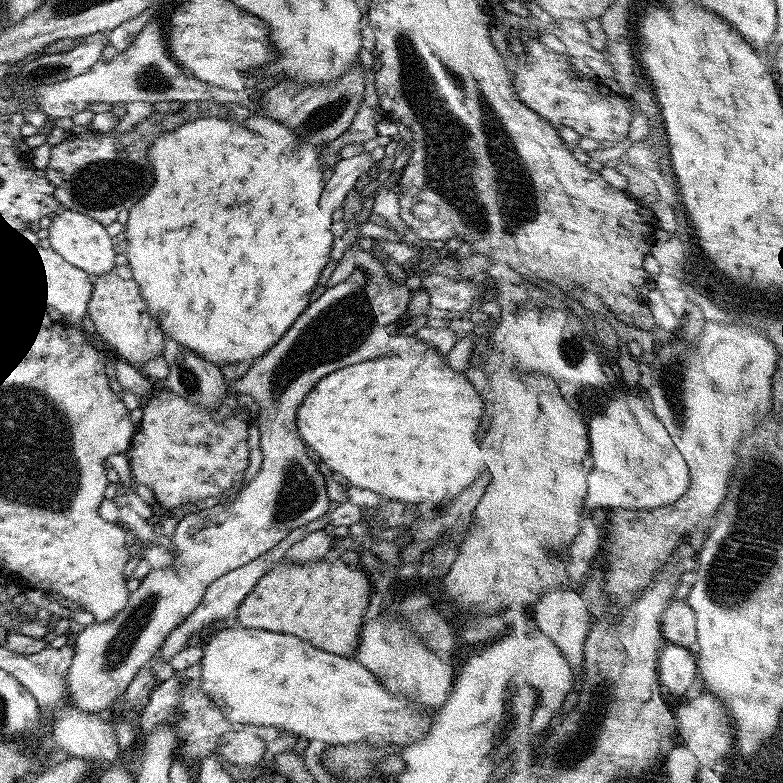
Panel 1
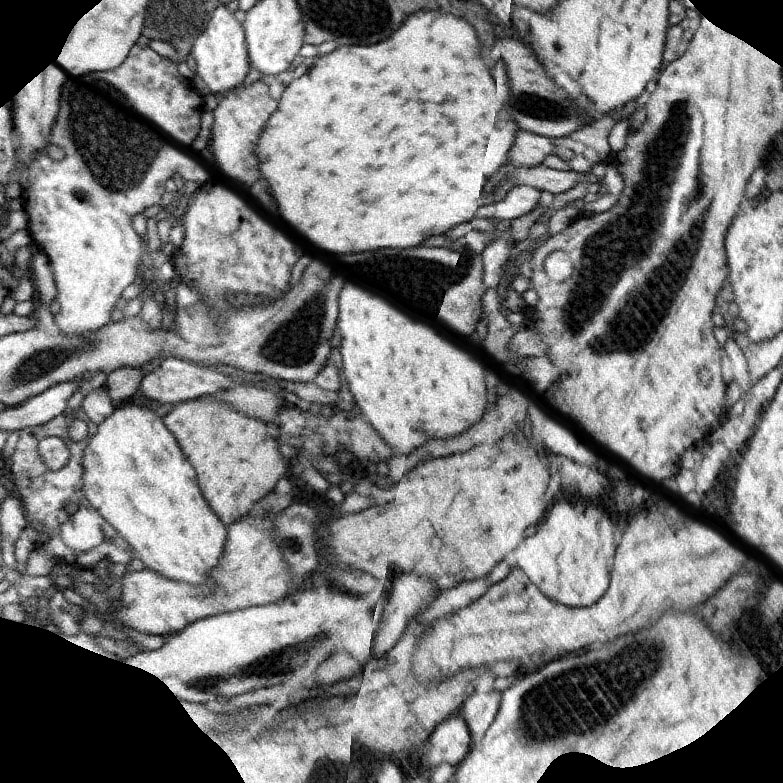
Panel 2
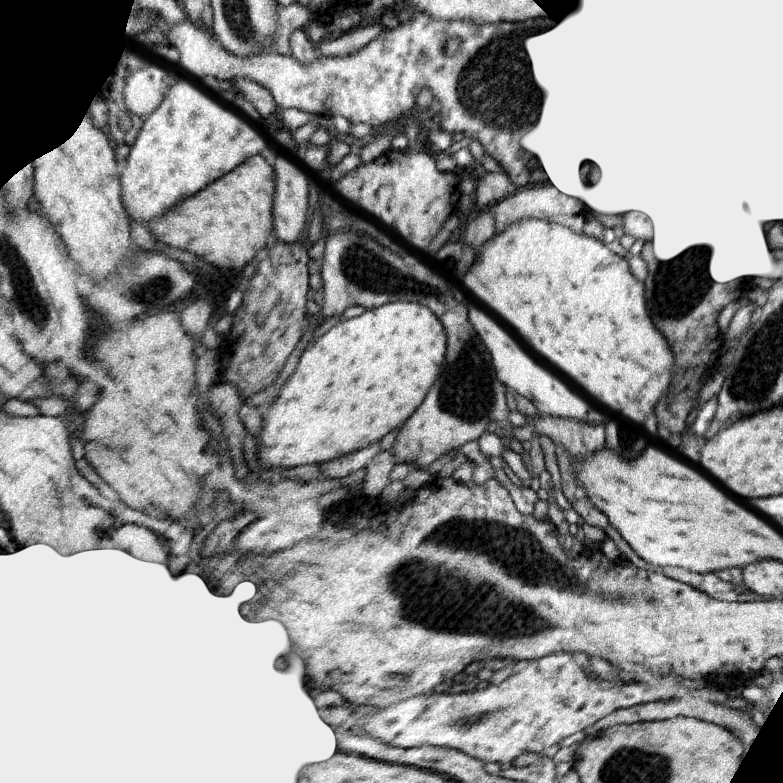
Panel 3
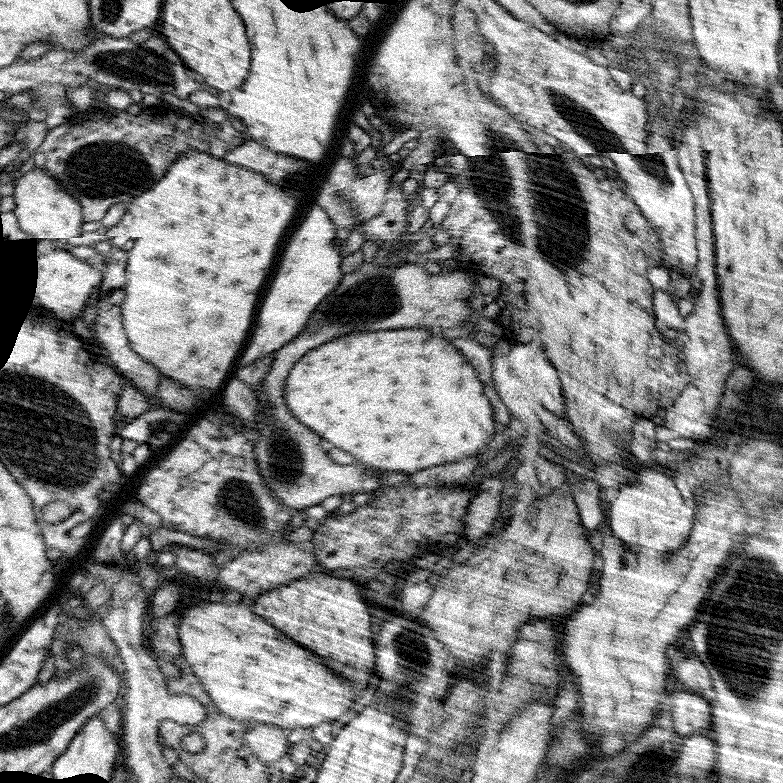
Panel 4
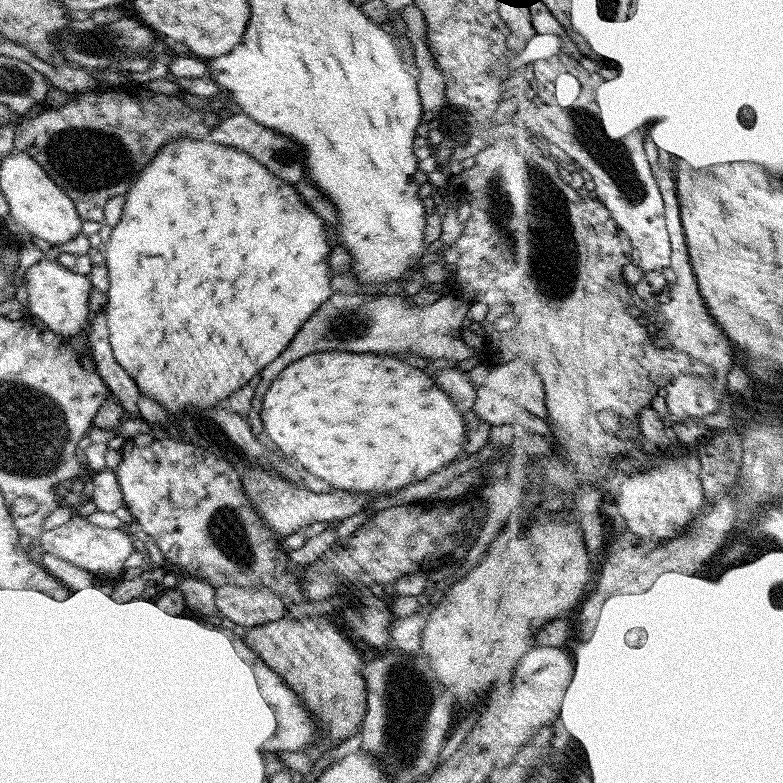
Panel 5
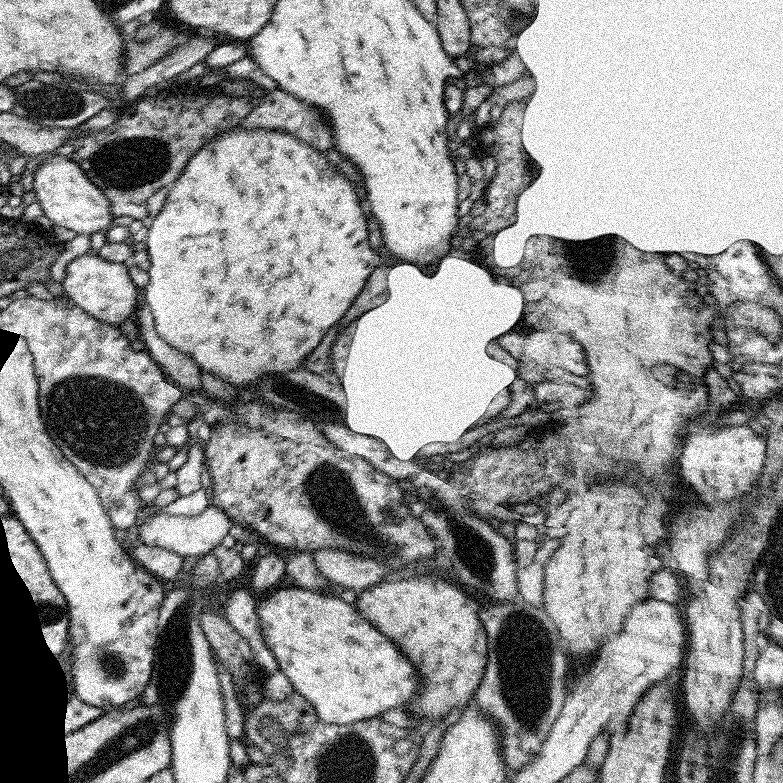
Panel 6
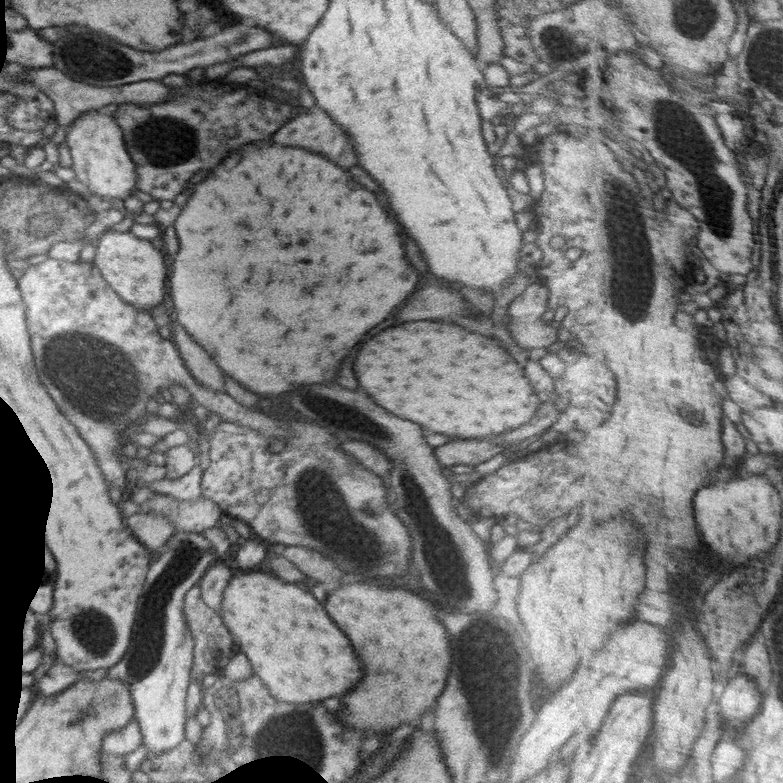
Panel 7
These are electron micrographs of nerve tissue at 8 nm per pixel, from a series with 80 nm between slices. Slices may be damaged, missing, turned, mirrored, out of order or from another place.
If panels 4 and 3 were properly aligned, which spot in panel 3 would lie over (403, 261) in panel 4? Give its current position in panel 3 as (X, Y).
(481, 432)

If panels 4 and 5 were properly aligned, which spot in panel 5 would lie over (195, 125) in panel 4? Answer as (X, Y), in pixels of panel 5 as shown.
(179, 98)

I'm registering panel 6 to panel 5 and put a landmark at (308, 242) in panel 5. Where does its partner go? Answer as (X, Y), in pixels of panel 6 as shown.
(351, 207)

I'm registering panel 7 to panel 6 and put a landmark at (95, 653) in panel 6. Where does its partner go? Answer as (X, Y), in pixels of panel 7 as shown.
(80, 617)

